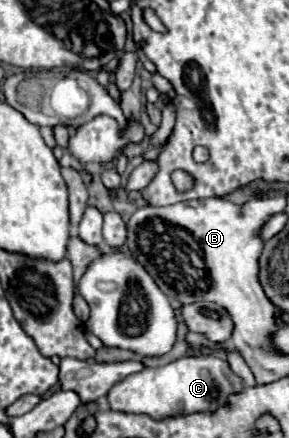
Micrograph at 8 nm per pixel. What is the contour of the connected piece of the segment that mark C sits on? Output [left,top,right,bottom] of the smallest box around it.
[108,354,244,420]

